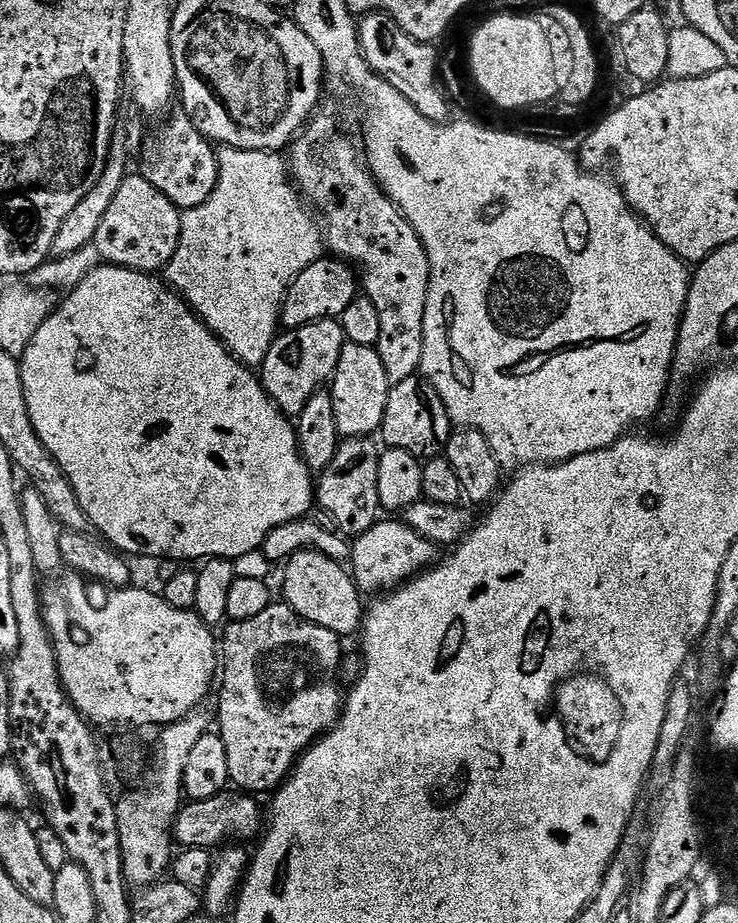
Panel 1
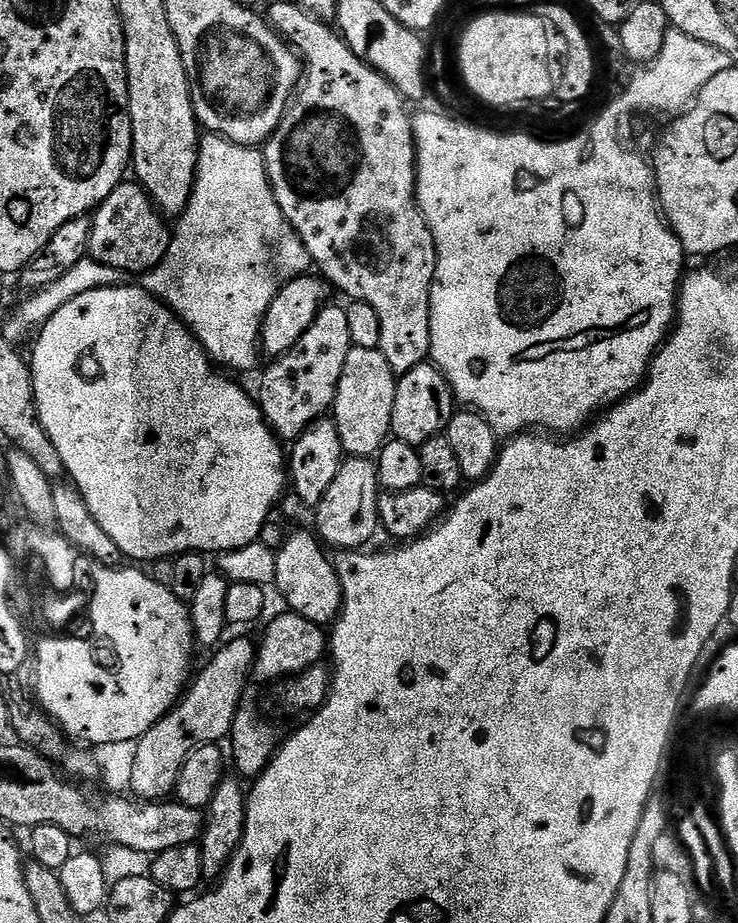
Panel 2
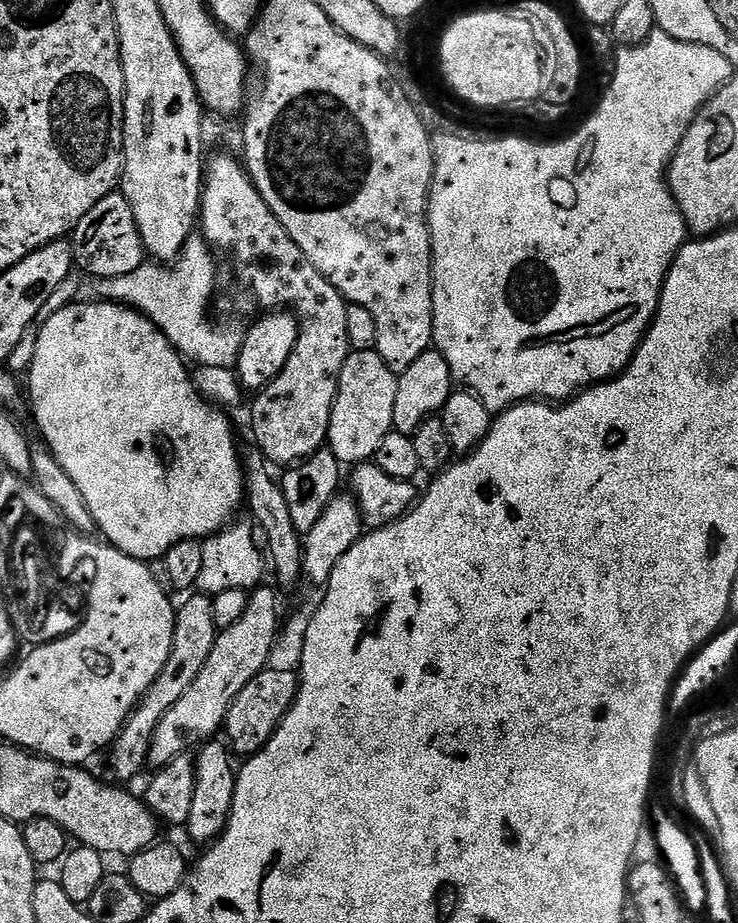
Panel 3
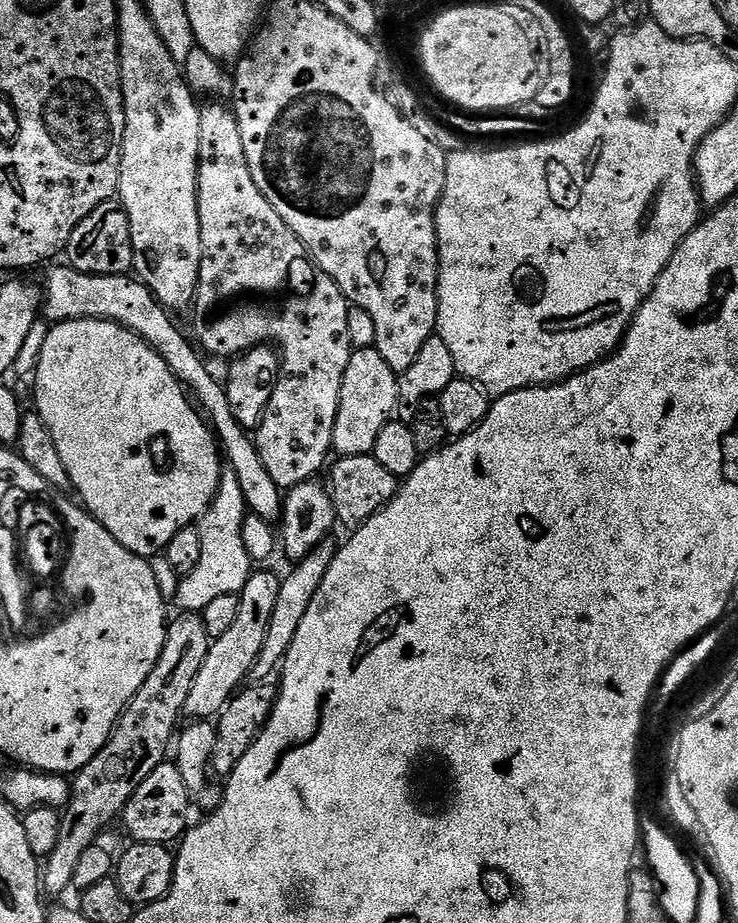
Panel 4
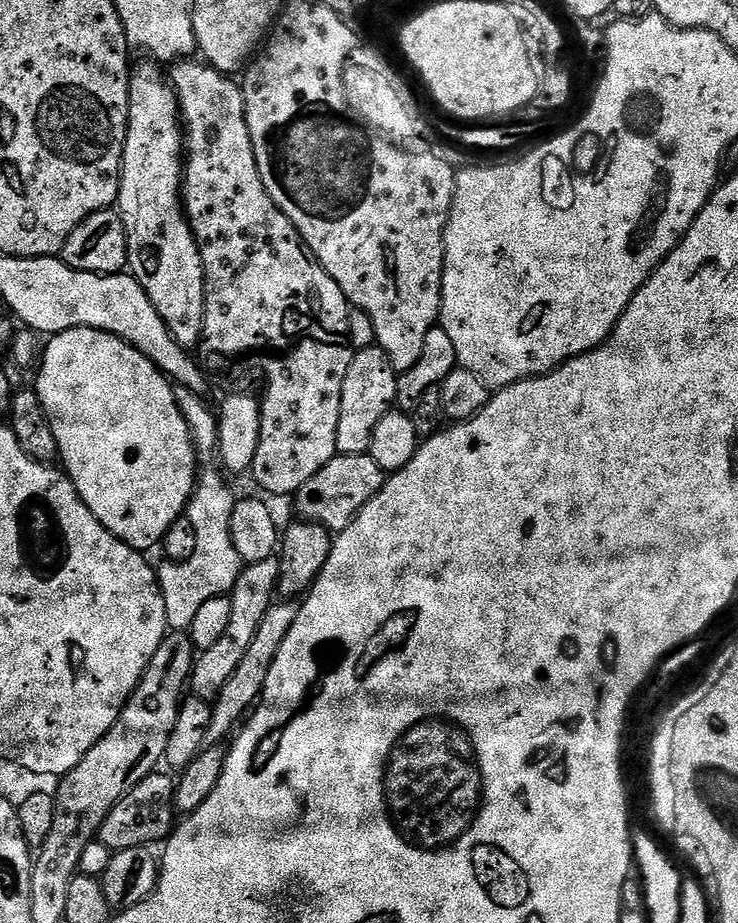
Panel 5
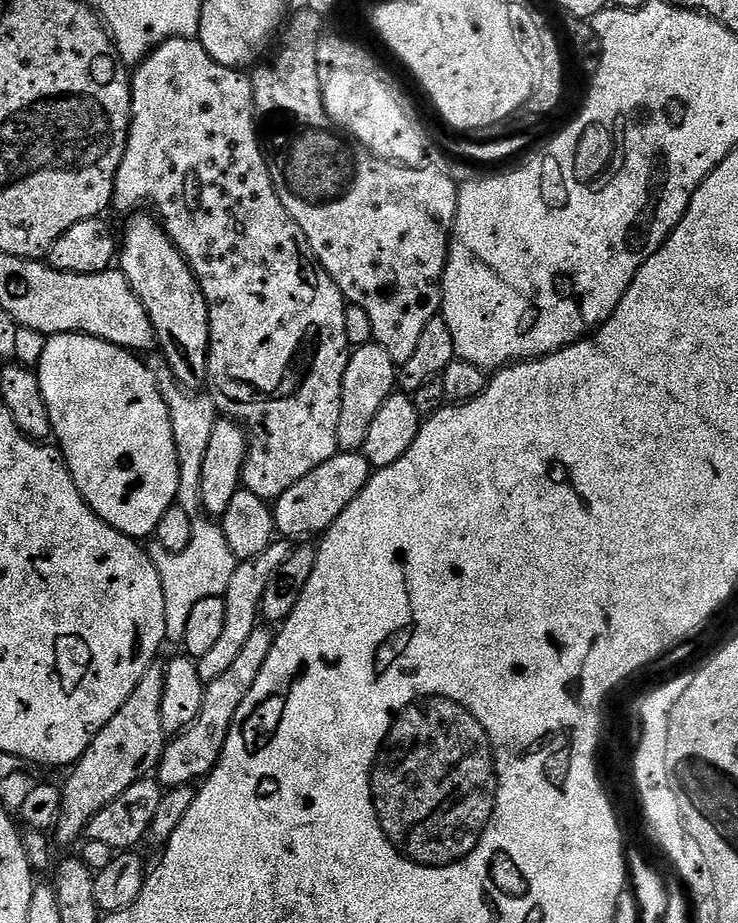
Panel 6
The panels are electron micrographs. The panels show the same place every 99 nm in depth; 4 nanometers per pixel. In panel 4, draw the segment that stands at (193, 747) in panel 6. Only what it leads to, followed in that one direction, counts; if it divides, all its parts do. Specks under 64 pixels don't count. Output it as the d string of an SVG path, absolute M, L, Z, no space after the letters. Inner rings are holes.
M332 542L318 545L306 559L299 561L296 568L287 577L281 579L278 590L278 603L274 606L274 615L270 618L270 630L266 630L266 642L262 642L262 654L258 654L258 662L254 662L251 679L264 682L277 675L283 665L286 654L290 650L290 642L294 642L294 634L298 634L298 626L302 626L302 617L310 602L314 602L314 594L318 594L318 586L322 586L322 578L326 578L326 570L334 562L338 548Z

